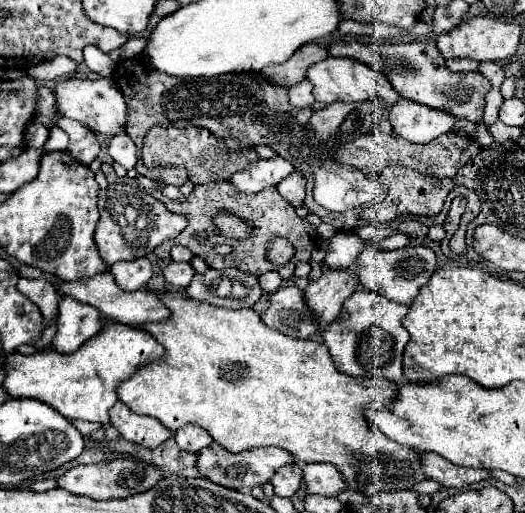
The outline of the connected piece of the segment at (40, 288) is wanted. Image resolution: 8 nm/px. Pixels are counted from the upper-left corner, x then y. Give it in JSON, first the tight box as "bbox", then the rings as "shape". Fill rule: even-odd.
{"bbox":[17,277,59,327],"shape":[[[19,277],[19,283],[17,283],[17,289],[27,295],[41,311],[43,315],[43,325],[49,327],[55,319],[57,319],[57,303],[59,303],[59,295],[55,293],[53,285],[49,281],[43,281],[43,279],[23,279]]]}

